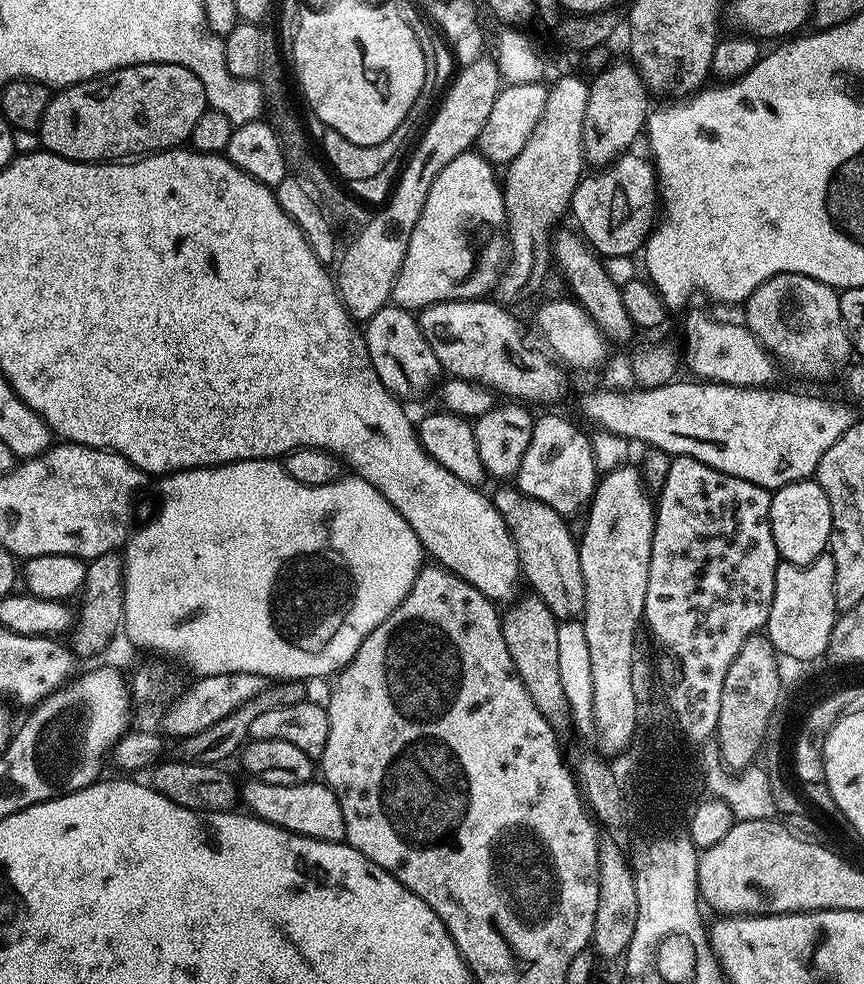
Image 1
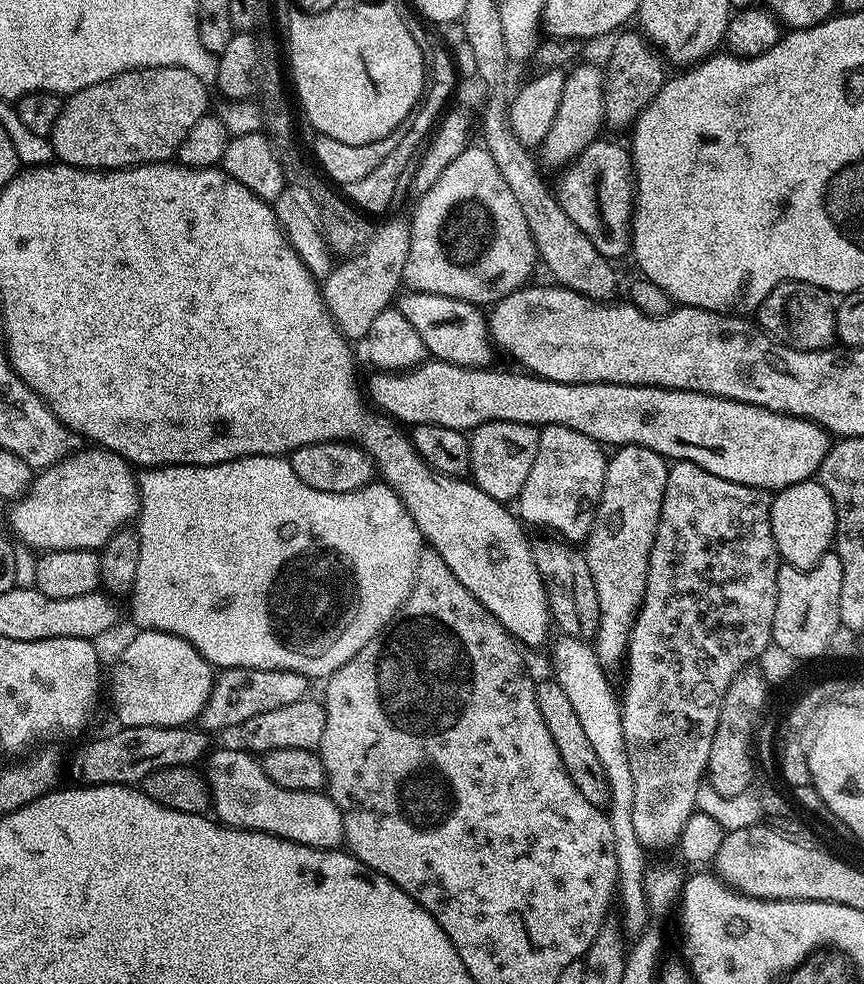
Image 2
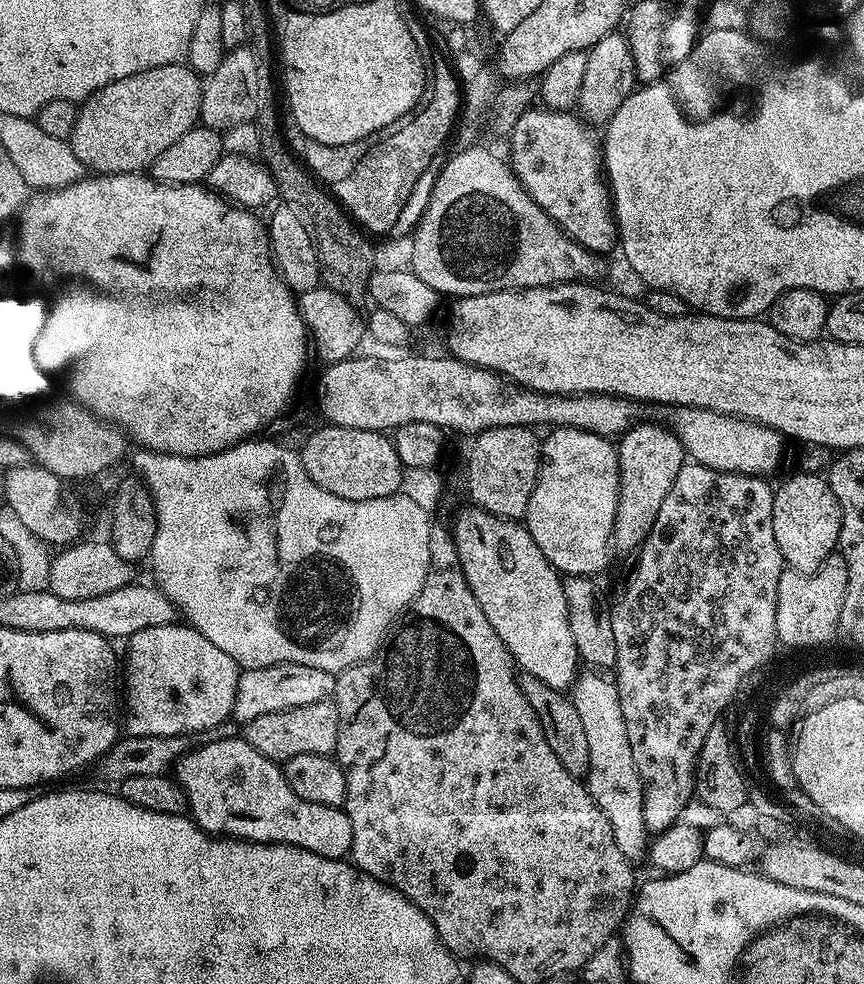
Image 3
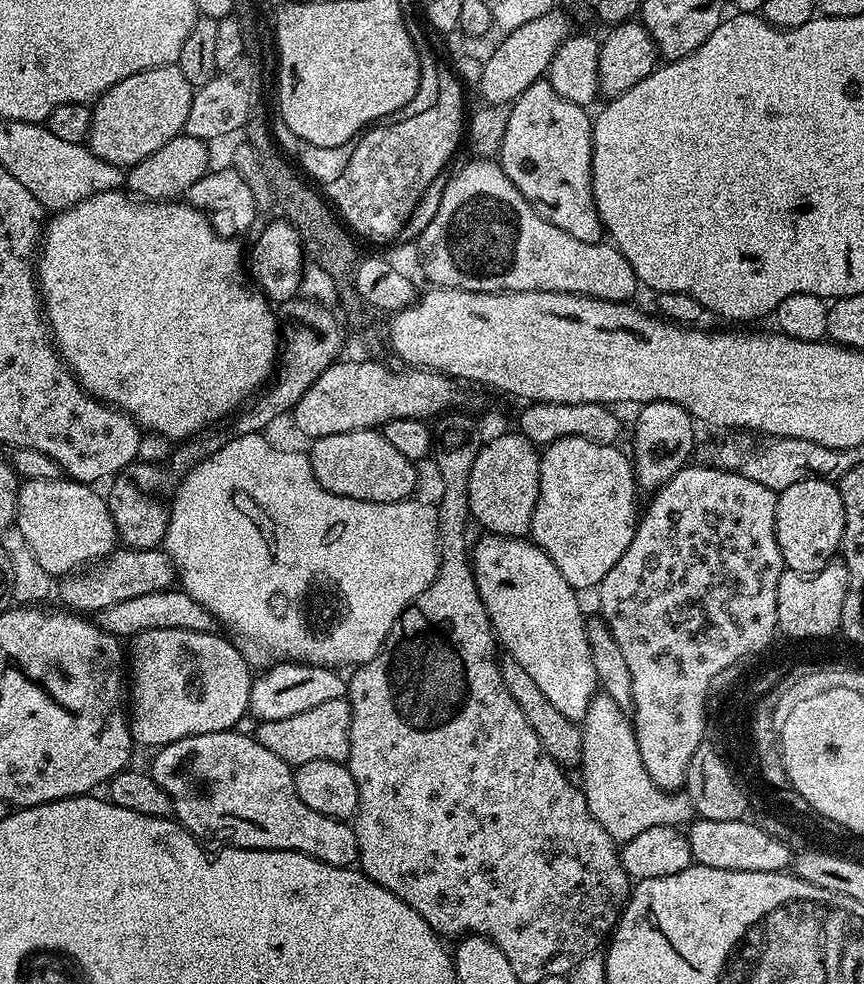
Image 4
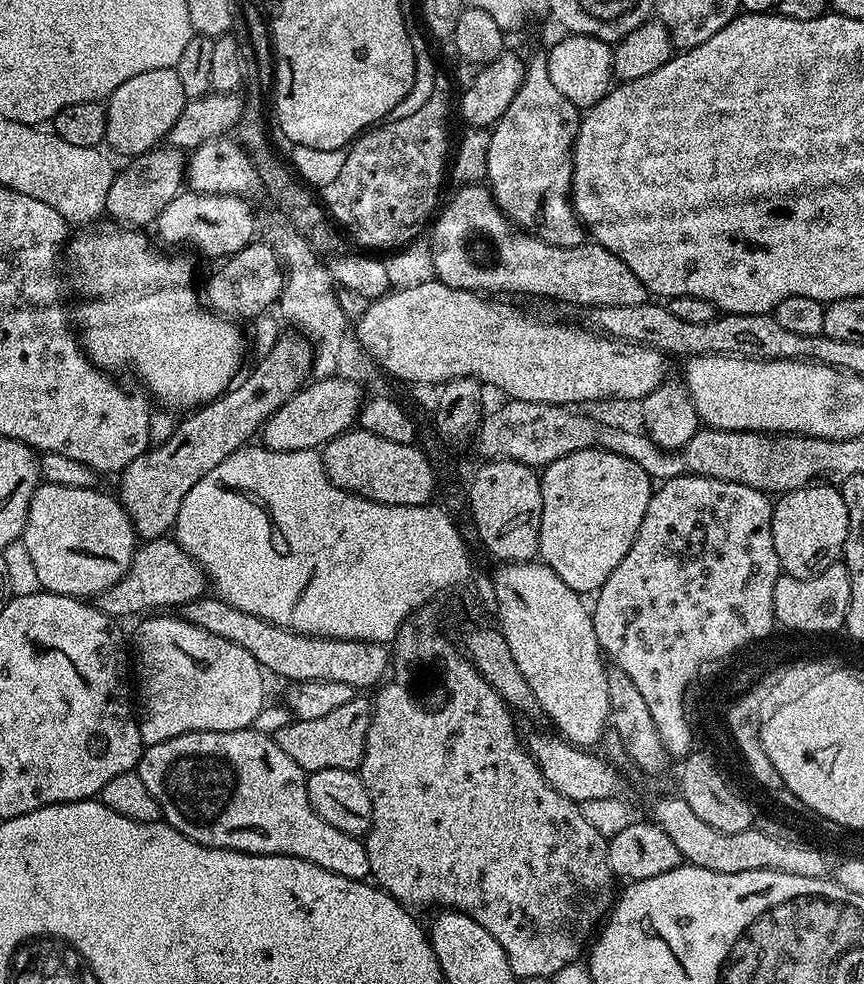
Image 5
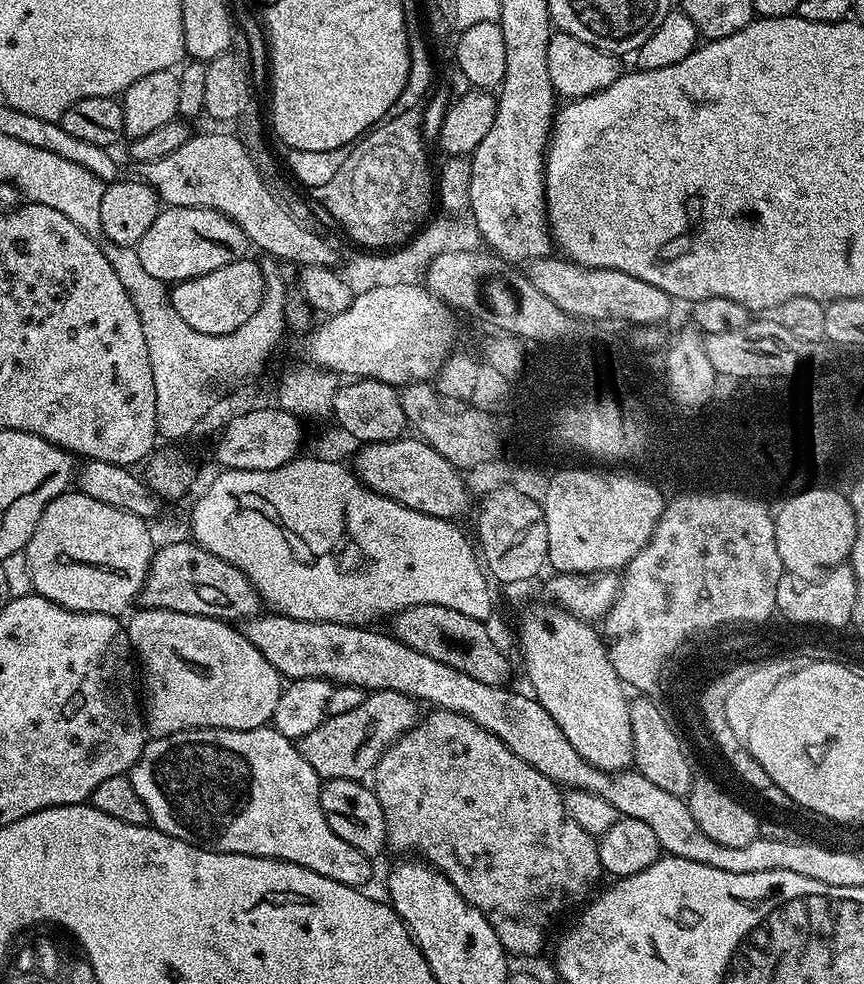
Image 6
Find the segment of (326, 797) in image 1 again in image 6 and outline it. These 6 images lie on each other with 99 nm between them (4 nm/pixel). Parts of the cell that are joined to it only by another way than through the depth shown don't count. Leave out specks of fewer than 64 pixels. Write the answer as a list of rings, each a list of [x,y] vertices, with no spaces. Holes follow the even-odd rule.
[[[271,726],[255,728],[254,730],[230,730],[229,728],[191,728],[182,730],[178,734],[158,736],[149,739],[144,745],[138,762],[132,768],[130,779],[134,790],[138,790],[138,798],[146,802],[146,810],[151,827],[160,832],[170,834],[182,842],[196,844],[200,848],[208,848],[212,852],[237,852],[247,856],[265,856],[271,860],[285,860],[294,862],[298,866],[306,866],[306,870],[314,870],[314,874],[322,874],[322,878],[334,878],[334,882],[342,882],[342,886],[363,889],[364,883],[372,876],[373,861],[362,850],[354,850],[350,842],[342,842],[334,830],[330,830],[330,822],[326,822],[326,814],[322,814],[320,805],[321,779],[314,766],[302,758],[299,747],[293,741],[288,740],[278,730]]]

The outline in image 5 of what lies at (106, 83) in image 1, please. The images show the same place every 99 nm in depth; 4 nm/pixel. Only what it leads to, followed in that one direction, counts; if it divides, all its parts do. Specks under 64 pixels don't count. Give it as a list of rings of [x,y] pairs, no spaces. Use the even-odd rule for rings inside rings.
[[[175,68],[146,70],[146,74],[129,78],[106,101],[108,113],[104,138],[107,147],[112,147],[123,158],[151,152],[167,137],[174,122],[178,122],[178,116],[182,114],[188,101],[188,95],[182,90],[182,82]]]

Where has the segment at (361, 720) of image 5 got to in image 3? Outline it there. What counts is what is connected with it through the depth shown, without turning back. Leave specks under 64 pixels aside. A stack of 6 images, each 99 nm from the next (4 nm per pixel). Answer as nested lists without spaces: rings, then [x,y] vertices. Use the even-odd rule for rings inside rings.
[[[331,699],[310,702],[310,706],[294,706],[290,710],[274,710],[274,714],[262,714],[243,725],[242,738],[254,746],[258,754],[277,762],[298,754],[332,756],[338,742],[338,710]]]

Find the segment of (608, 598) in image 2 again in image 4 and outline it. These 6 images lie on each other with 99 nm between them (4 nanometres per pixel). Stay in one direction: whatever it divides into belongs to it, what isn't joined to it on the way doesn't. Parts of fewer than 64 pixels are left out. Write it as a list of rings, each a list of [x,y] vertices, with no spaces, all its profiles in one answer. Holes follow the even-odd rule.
[[[655,400],[643,405],[636,416],[636,437],[632,440],[632,472],[636,476],[637,489],[648,491],[648,494],[655,493],[678,470],[682,470],[694,456],[694,449],[697,447],[696,432],[692,429],[694,418],[680,404],[669,400]]]

